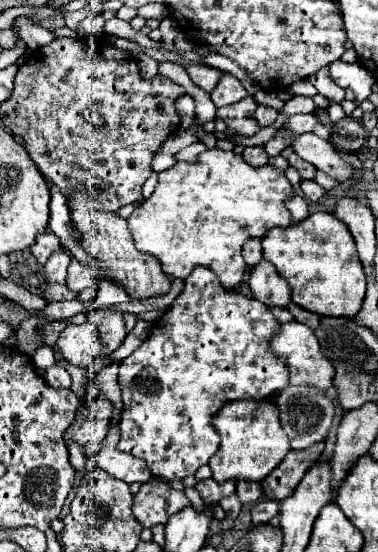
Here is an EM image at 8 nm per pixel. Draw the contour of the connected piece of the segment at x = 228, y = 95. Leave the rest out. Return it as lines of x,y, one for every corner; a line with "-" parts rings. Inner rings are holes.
224,74
224,80
210,93
211,100
217,108
234,104
247,96
246,88
232,74

